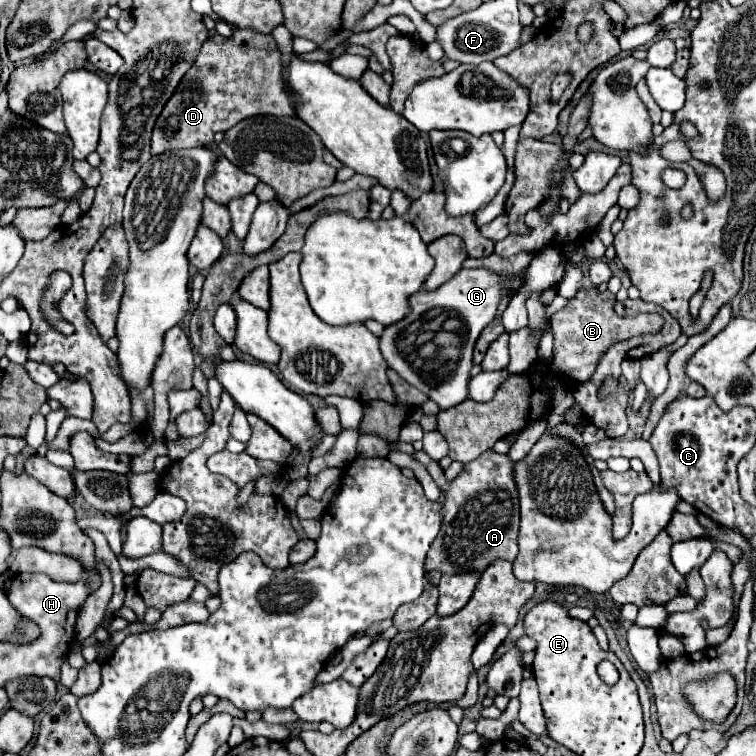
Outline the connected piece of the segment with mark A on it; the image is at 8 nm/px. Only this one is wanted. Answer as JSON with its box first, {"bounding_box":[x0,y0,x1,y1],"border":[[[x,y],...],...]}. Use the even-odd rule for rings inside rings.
{"bounding_box":[414,450,520,575],"border":[[[423,450],[415,451],[414,457],[426,467],[438,487],[446,491],[442,527],[428,551],[424,571],[438,569],[440,573],[454,575],[464,571],[484,571],[496,559],[514,561],[518,555],[516,539],[520,509],[518,489],[514,481],[514,465],[510,457],[486,451],[476,461],[466,463],[452,483],[444,479],[444,471],[439,463]]]}

